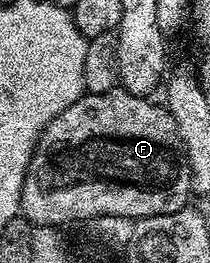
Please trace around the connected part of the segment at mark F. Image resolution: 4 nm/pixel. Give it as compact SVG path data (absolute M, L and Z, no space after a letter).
M117 89L93 95L85 93L74 105L62 109L54 121L44 126L32 151L19 200L23 218L40 229L64 229L67 223L80 223L83 219L93 221L108 214L149 219L185 207L188 195L193 194L188 153L167 106L160 104L159 107L152 101L143 95Z

